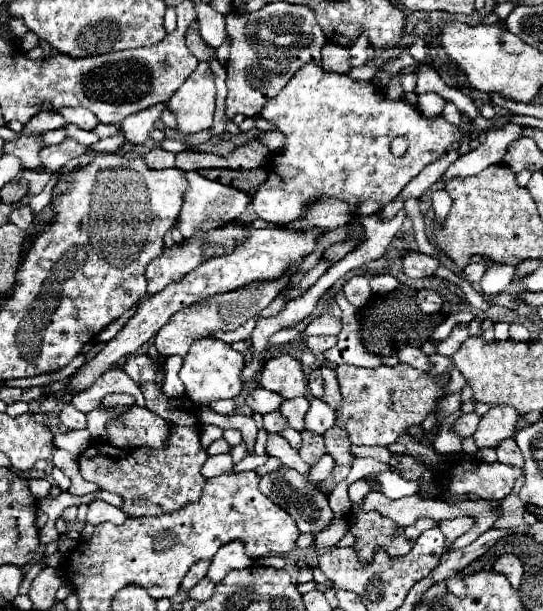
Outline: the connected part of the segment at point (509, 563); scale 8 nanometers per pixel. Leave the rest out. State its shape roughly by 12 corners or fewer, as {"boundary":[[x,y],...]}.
{"boundary":[[517,555],[497,557],[493,569],[519,587],[523,565]]}

